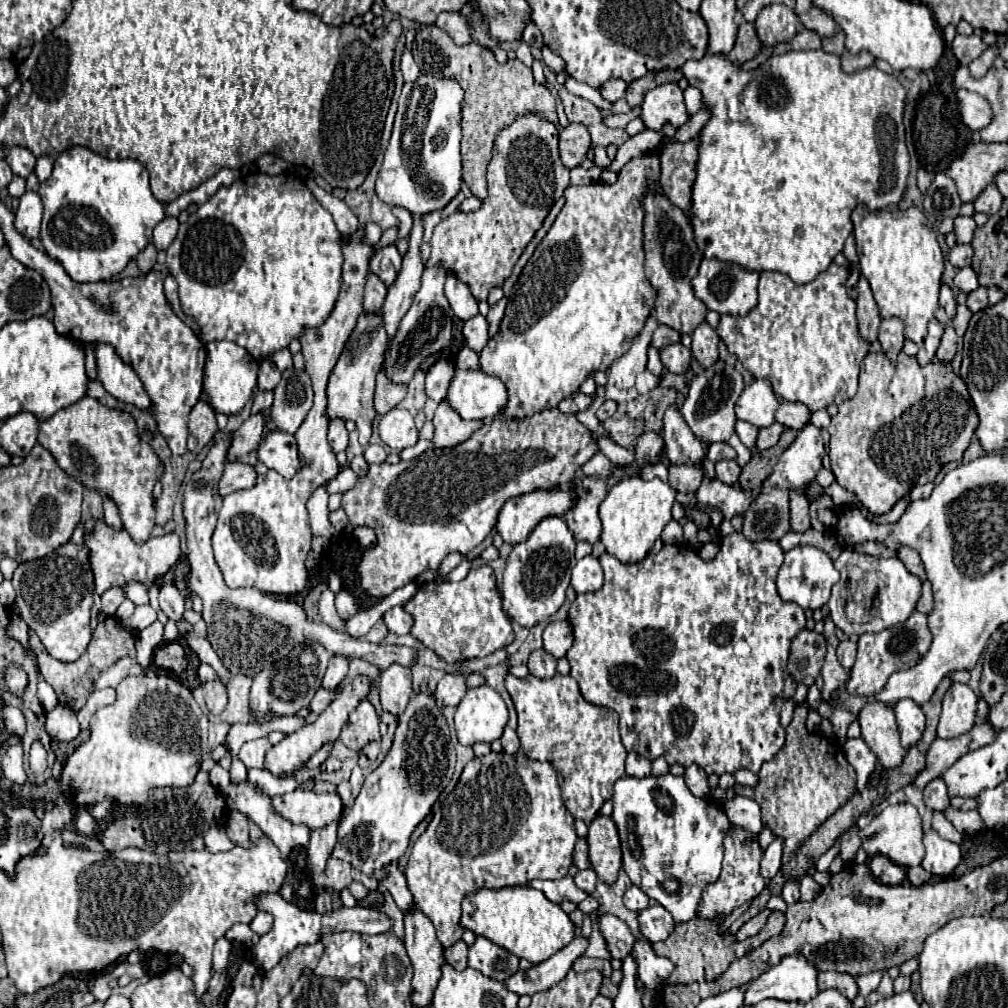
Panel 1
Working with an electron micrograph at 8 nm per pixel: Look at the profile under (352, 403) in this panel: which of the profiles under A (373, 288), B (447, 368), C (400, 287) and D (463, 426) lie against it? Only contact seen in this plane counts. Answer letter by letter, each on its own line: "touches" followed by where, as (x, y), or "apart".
A: touches (372, 313)
B: apart
C: touches (384, 331)
D: apart

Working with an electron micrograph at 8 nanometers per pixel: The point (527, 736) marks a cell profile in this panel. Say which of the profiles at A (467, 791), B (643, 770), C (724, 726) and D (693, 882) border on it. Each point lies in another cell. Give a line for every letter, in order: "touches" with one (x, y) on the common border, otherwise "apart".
A: touches (557, 780)
B: touches (625, 763)
C: touches (604, 707)
D: touches (614, 784)

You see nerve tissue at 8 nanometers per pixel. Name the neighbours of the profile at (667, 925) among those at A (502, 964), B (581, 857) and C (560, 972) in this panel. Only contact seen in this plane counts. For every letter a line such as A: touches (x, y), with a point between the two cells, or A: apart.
A: apart
B: apart
C: apart

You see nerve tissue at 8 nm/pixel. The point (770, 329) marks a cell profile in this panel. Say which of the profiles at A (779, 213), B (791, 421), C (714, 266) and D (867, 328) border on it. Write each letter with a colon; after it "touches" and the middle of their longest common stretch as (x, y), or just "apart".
A: touches (792, 279)
B: touches (800, 403)
C: touches (754, 306)
D: touches (857, 325)

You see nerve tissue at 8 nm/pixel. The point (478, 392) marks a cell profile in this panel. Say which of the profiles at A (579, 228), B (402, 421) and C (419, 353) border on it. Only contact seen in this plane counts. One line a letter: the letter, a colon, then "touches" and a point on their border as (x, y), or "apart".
A: touches (502, 381)
B: apart
C: apart

